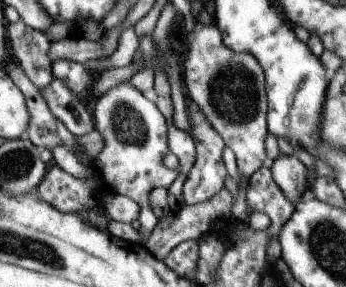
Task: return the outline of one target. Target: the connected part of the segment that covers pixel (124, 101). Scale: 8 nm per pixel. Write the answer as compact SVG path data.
M130 84L117 85L96 99L91 108L96 130L105 137L105 149L95 159L93 169L112 193L129 197L141 205L140 243L146 246L160 223L155 211L154 194L159 187L168 190L179 175L179 169L168 169L163 163L169 153L165 115L153 100Z

